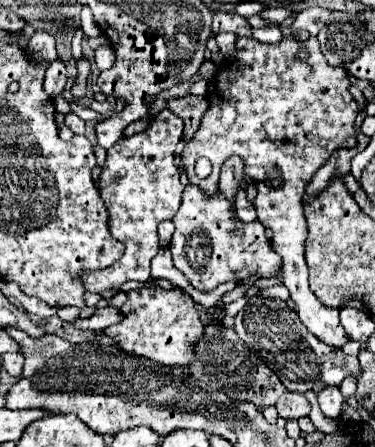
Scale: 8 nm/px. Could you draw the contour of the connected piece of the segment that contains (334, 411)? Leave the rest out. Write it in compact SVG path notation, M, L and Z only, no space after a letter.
M338 386L322 388L322 392L318 392L320 410L322 410L328 418L338 418L338 416L340 416L342 402L344 402L344 396L342 396L342 392L340 392Z

